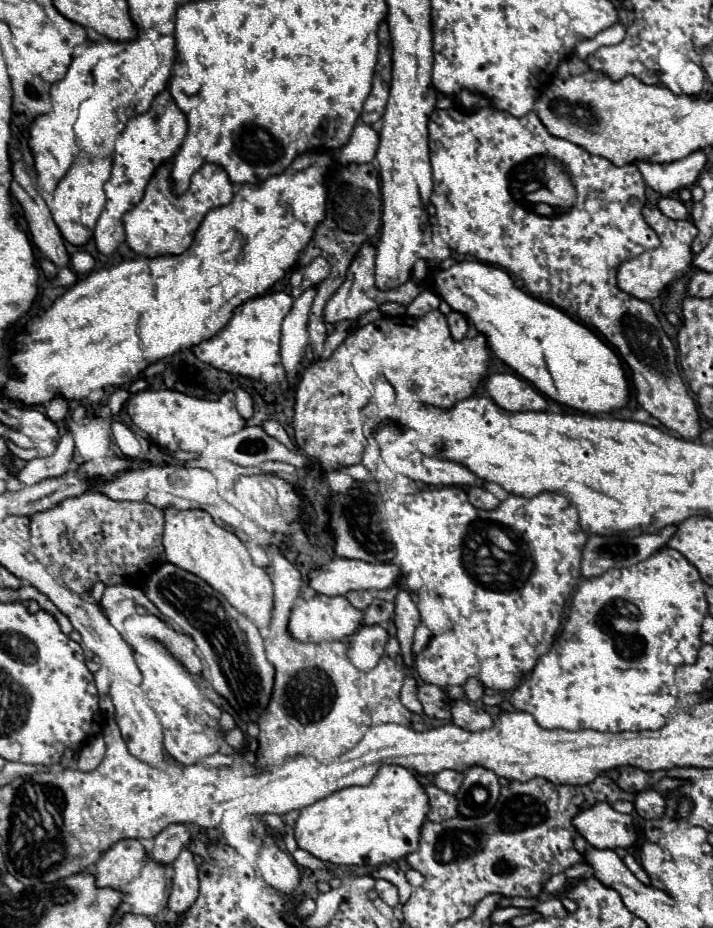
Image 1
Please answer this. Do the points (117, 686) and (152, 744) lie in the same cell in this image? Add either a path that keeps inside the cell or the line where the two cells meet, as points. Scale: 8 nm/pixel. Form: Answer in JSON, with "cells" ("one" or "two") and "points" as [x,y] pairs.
{"cells":"one","points":[[144,730]]}

